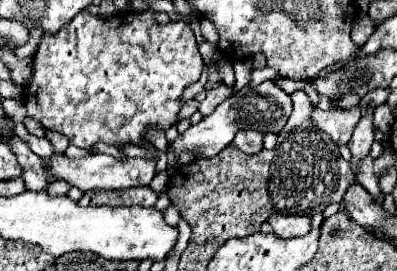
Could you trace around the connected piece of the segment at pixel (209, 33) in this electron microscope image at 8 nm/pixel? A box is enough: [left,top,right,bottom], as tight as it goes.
[200,18,218,46]

